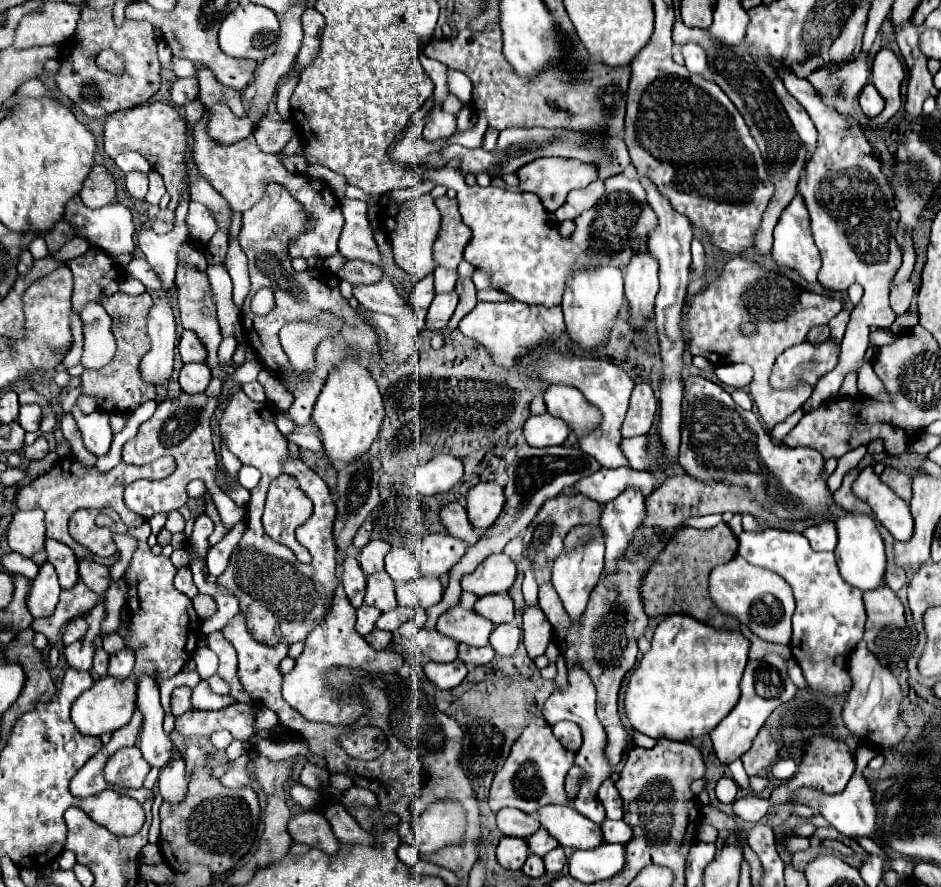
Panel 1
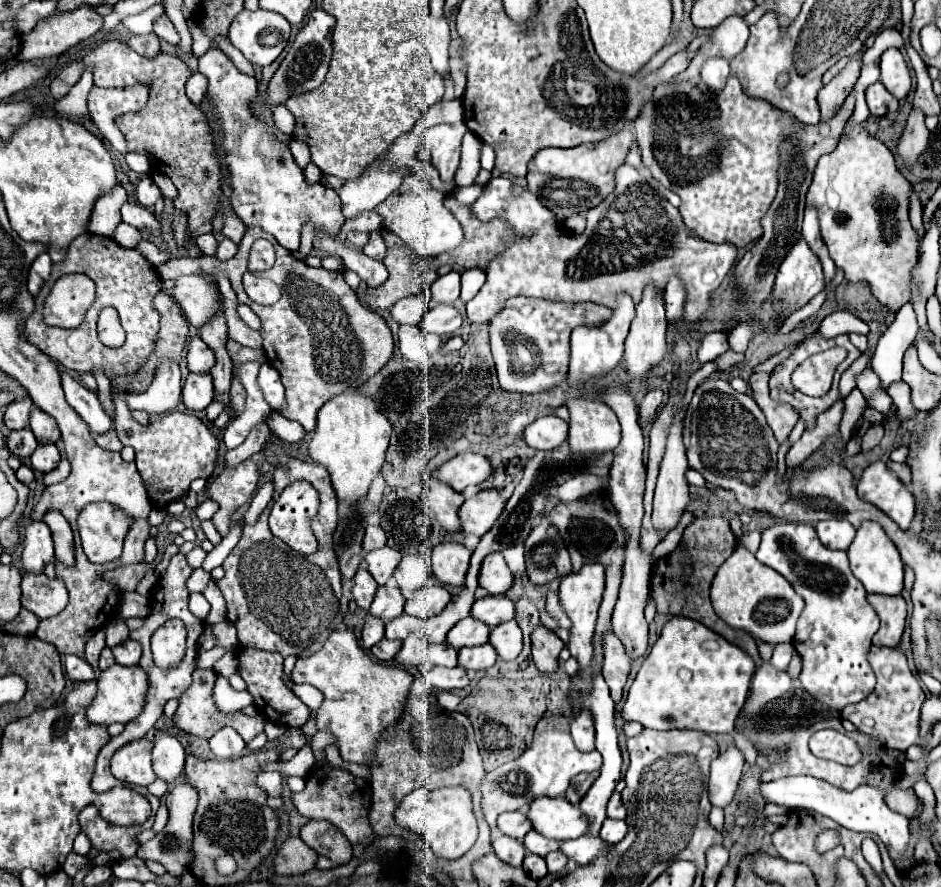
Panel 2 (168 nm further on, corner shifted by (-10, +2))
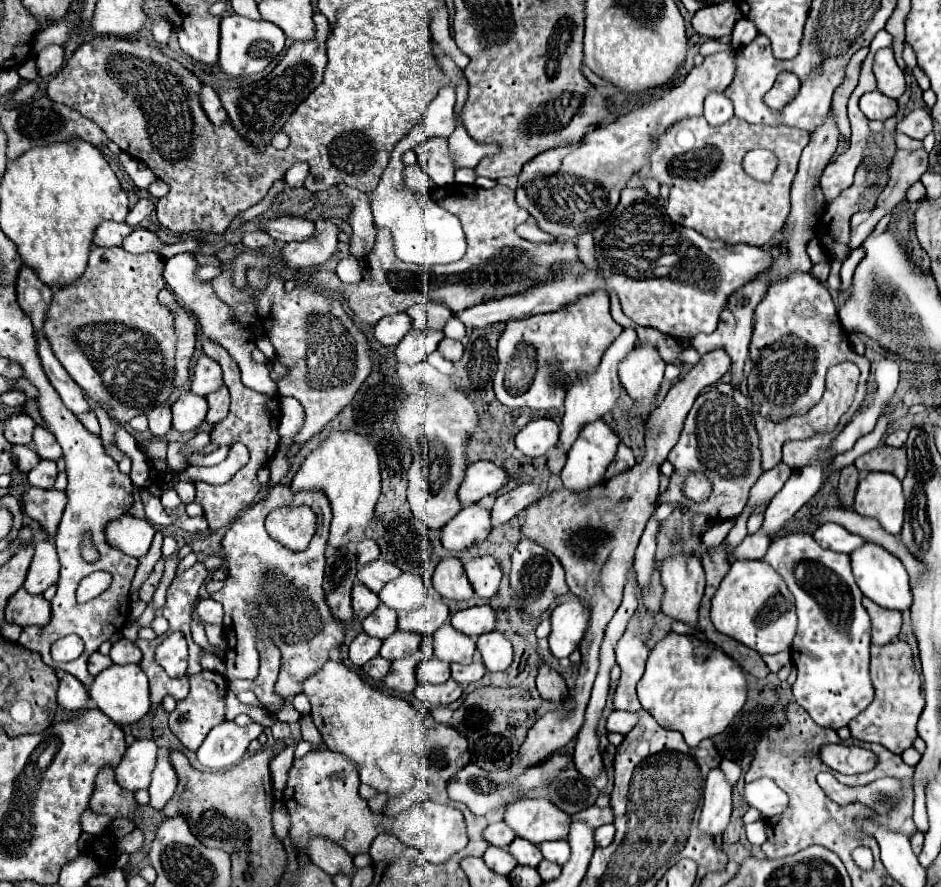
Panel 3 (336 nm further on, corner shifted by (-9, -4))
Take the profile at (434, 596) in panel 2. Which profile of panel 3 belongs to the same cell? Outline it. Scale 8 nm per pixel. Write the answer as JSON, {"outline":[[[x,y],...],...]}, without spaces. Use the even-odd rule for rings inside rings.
{"outline":[[[427,597],[427,601],[419,609],[402,612],[397,617],[397,627],[401,631],[433,635],[449,617],[449,607],[441,597]]]}

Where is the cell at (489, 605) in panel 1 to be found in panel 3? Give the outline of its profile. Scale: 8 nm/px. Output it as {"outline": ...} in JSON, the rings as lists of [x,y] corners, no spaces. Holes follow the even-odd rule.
{"outline":[[[479,605],[479,607],[469,607],[463,611],[457,611],[451,619],[451,625],[457,631],[463,631],[465,635],[471,635],[471,637],[475,637],[475,635],[479,637],[483,633],[495,631],[495,623],[497,623],[495,611],[489,605]]]}

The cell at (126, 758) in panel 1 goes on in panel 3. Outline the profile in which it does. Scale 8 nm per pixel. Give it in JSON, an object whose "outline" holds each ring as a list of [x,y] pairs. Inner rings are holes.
{"outline":[[[141,739],[127,747],[121,763],[115,767],[117,783],[127,791],[149,789],[153,763],[157,759],[157,745],[153,741]]]}

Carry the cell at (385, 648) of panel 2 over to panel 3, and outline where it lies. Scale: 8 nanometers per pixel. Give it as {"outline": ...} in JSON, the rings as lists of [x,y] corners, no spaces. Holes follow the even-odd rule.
{"outline":[[[375,657],[375,659],[371,659],[369,663],[363,665],[365,673],[371,675],[373,679],[383,679],[389,673],[389,667],[391,667],[391,661],[383,659],[383,657]]]}

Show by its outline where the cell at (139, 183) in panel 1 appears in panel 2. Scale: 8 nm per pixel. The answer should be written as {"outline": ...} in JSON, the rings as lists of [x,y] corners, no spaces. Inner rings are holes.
{"outline":[[[146,177],[146,179],[142,179],[142,181],[138,183],[136,199],[138,199],[140,205],[152,207],[152,205],[158,201],[158,197],[160,197],[160,189],[158,189],[158,185],[156,185],[150,177]]]}

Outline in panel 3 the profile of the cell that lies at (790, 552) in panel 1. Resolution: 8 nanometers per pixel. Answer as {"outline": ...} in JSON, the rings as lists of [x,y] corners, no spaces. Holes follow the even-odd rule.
{"outline":[[[787,533],[771,541],[763,561],[783,577],[795,597],[799,617],[791,649],[797,667],[795,701],[817,725],[841,729],[865,711],[875,697],[869,677],[871,619],[861,605],[863,593],[853,579],[849,555],[819,547],[809,533]]]}

